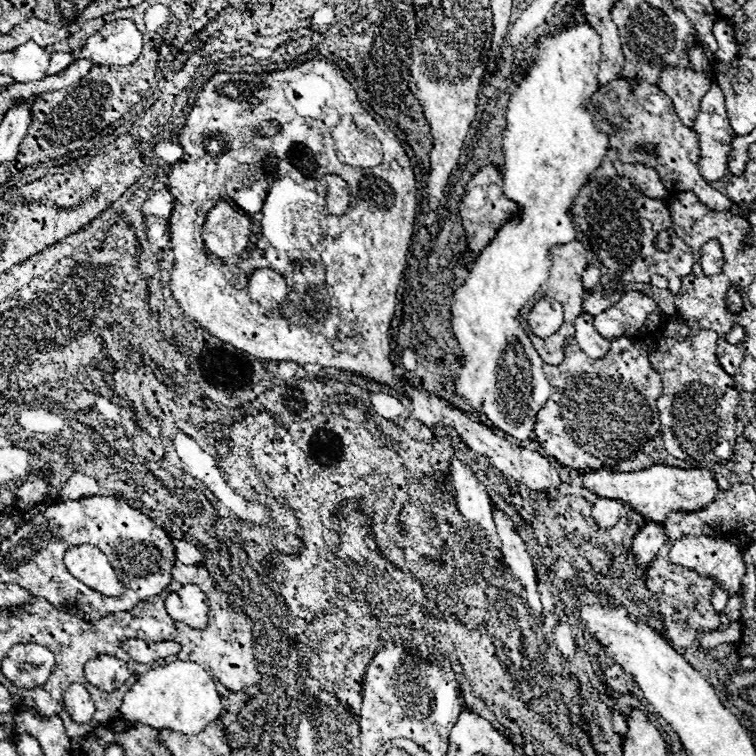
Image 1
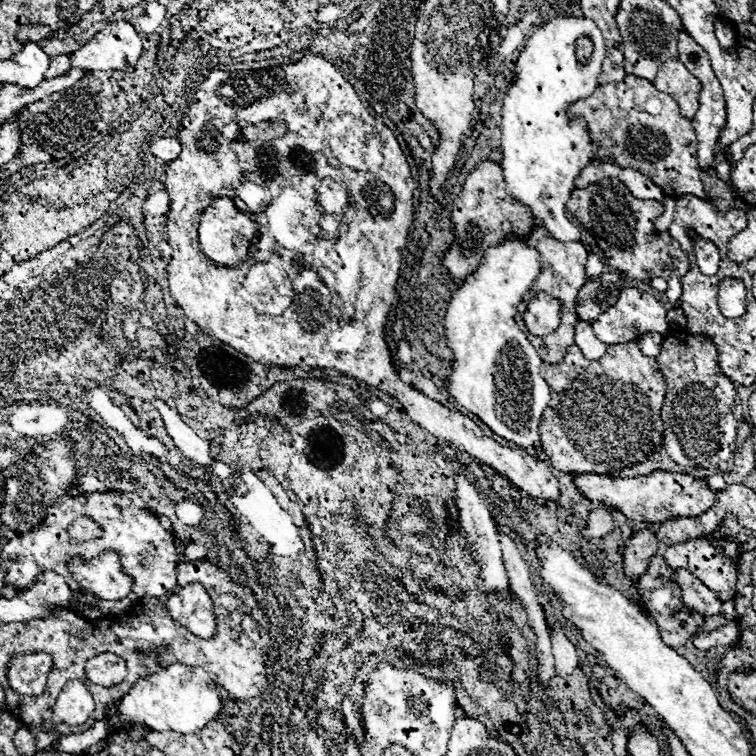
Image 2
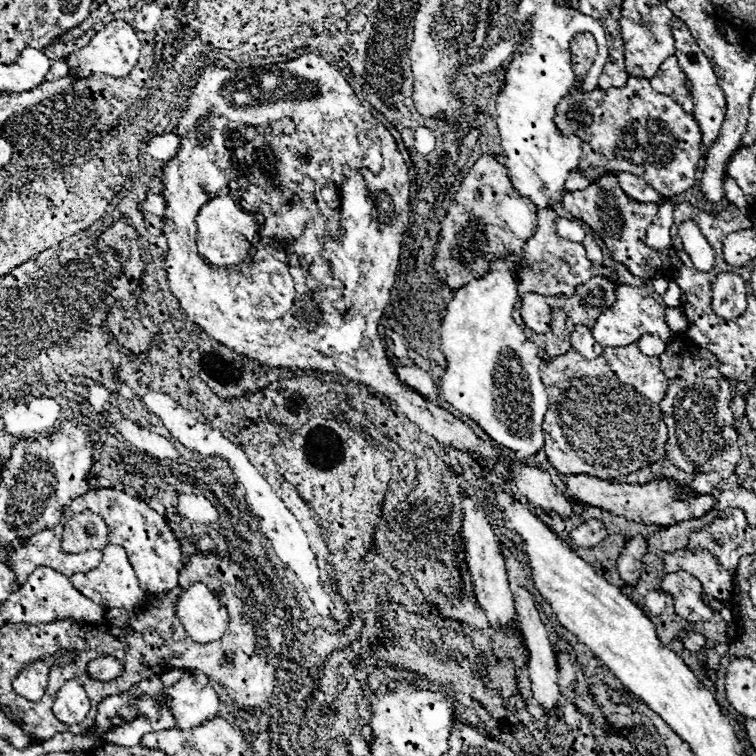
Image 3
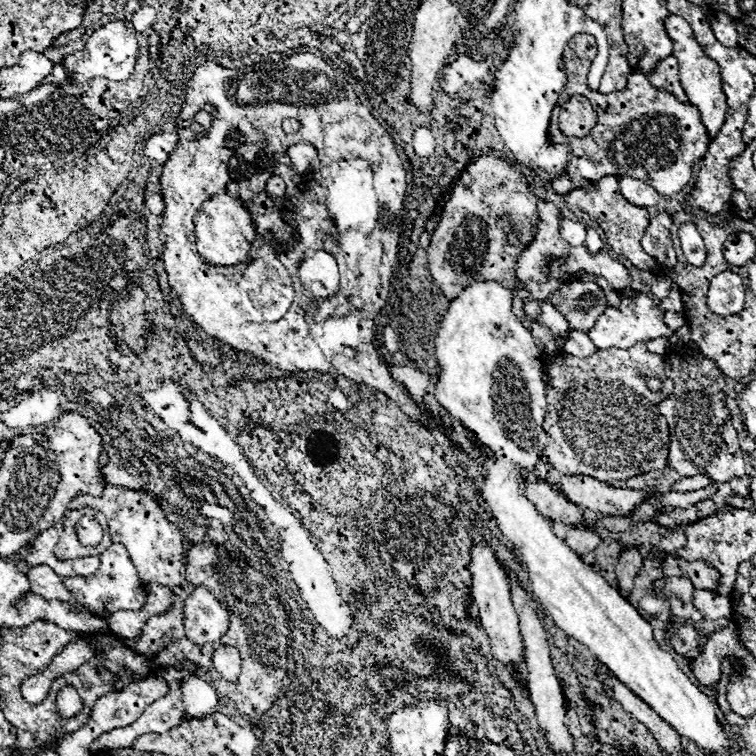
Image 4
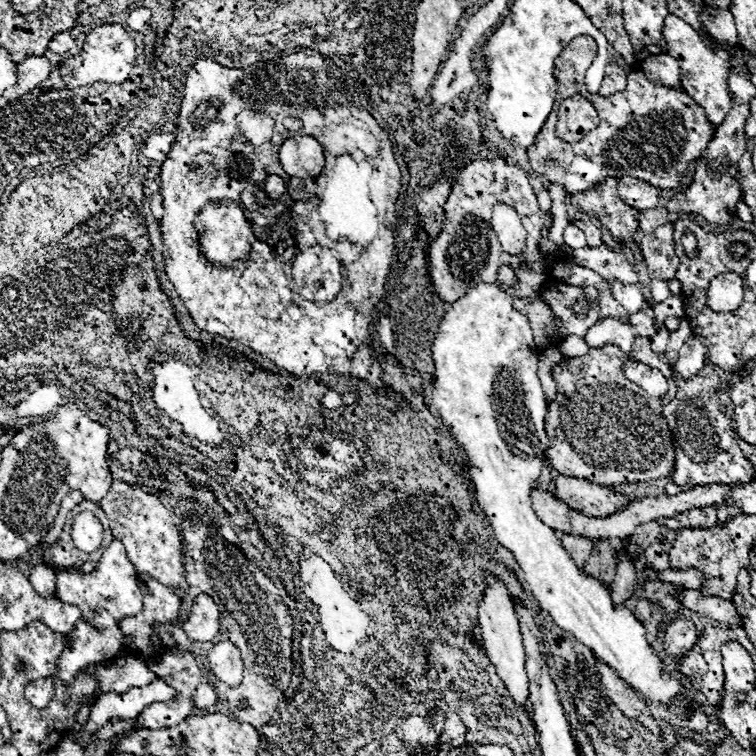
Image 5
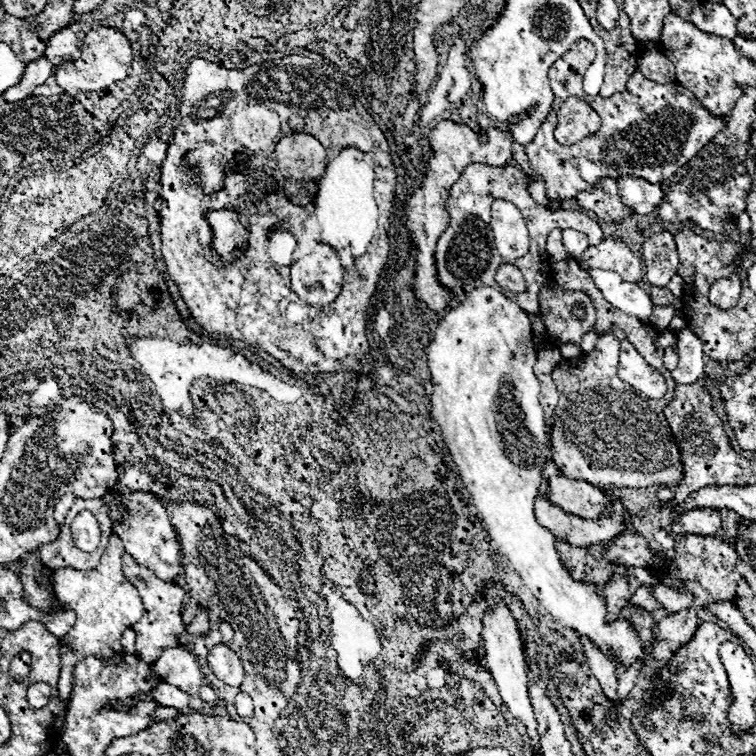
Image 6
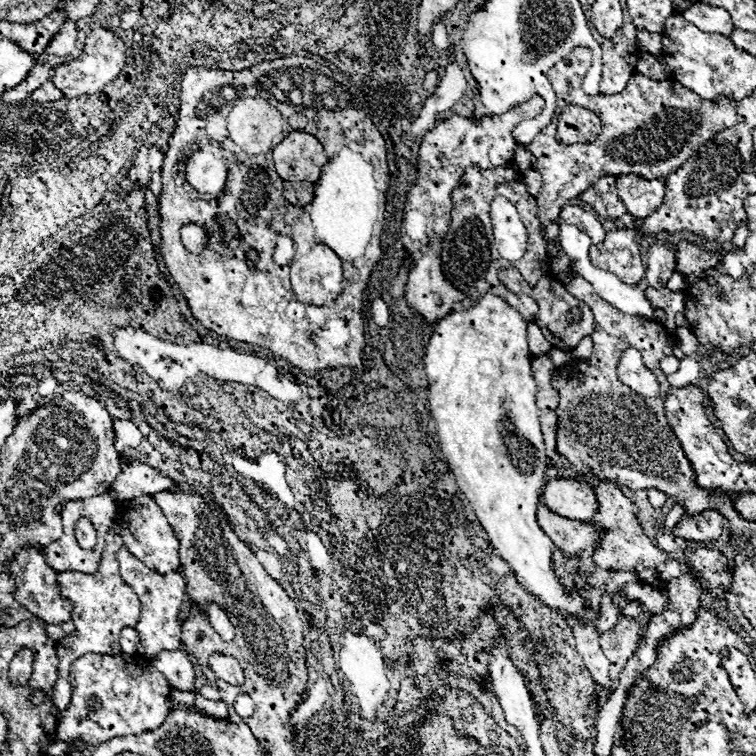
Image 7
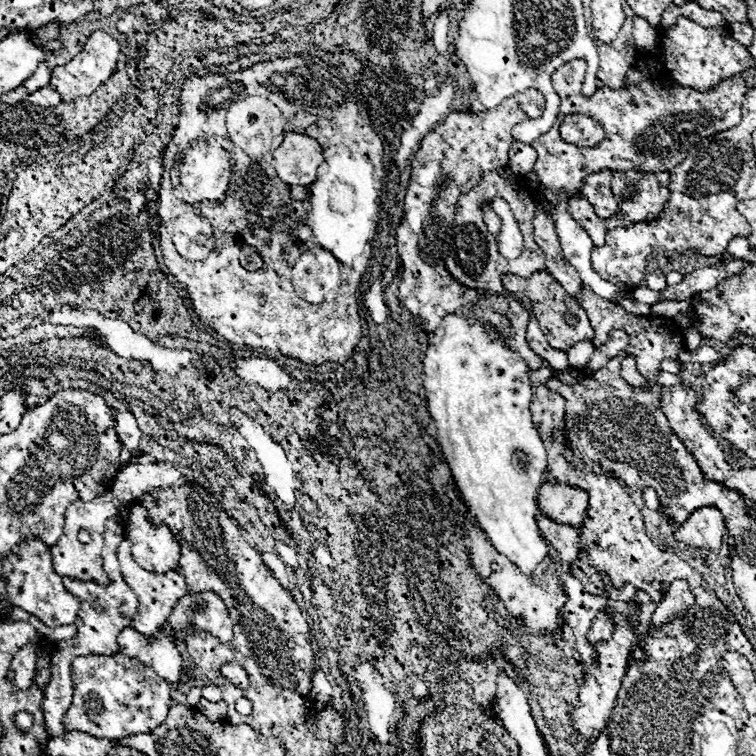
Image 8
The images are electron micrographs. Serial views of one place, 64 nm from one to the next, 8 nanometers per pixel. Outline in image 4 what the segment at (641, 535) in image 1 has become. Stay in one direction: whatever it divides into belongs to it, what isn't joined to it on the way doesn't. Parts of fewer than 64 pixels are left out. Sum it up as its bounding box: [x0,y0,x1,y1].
[616,546,642,596]

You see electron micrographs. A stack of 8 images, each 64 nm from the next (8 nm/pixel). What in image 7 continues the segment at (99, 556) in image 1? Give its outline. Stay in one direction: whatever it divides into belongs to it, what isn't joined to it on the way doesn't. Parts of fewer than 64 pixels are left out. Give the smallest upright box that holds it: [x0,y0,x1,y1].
[50,524,140,716]

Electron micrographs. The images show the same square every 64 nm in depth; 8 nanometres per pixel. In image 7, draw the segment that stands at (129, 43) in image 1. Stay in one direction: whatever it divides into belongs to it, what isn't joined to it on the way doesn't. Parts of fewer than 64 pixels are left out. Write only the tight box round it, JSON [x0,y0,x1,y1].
[52,28,126,98]

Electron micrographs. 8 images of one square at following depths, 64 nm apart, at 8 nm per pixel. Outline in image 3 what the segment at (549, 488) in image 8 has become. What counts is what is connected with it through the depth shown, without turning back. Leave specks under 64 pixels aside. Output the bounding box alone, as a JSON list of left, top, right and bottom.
[564,474,716,526]

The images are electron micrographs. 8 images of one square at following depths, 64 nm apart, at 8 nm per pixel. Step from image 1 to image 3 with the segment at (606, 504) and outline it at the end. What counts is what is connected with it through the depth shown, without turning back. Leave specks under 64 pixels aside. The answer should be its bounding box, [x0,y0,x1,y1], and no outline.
[570,518,606,548]

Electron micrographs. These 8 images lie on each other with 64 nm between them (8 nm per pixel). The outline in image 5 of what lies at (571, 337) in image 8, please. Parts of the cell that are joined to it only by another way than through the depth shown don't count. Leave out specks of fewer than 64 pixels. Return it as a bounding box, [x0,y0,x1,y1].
[498,266,598,336]

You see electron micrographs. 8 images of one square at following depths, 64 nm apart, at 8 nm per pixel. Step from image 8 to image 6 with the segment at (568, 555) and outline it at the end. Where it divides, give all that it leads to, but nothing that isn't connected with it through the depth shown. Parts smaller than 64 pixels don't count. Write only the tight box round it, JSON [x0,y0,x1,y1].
[534,496,630,546]

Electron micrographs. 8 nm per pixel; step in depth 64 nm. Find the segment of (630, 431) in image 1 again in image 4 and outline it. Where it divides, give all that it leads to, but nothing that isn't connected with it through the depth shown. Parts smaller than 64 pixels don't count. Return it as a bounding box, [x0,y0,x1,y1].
[544,342,674,482]

